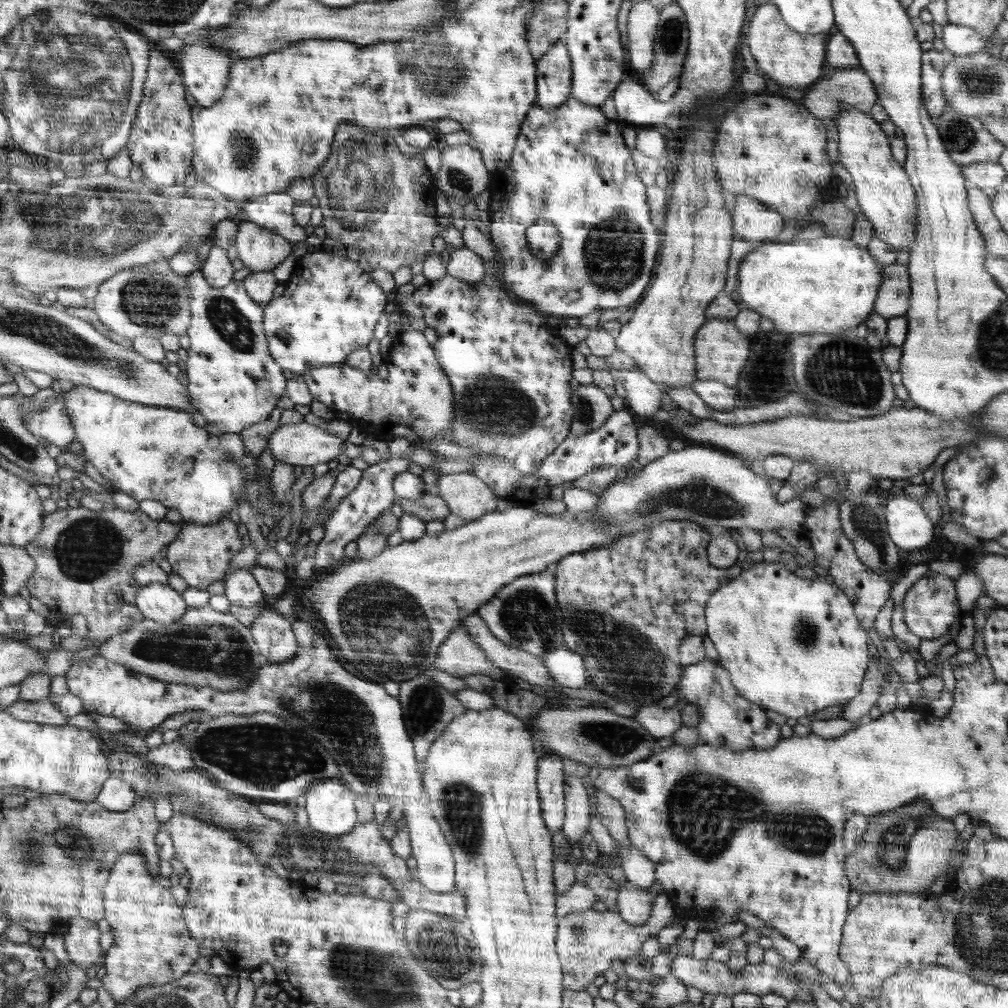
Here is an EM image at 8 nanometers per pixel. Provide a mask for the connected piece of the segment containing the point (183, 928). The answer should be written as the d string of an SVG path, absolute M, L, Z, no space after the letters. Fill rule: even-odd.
M140 850L121 854L115 866L111 868L103 893L104 918L108 921L114 936L114 942L105 952L104 966L100 979L103 987L110 993L116 1003L131 998L139 988L145 986L159 986L173 980L183 978L190 972L192 964L200 956L200 946L197 940L190 936L190 931L185 923L183 910L174 902L170 890L162 888L160 884L154 886L156 880L150 876L146 860Z

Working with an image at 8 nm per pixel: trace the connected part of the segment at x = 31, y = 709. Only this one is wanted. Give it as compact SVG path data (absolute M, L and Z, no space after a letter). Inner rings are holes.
M53 697L40 701L22 701L19 699L10 706L4 705L4 709L16 720L22 720L22 722L37 722L56 726L68 725L67 717L56 710Z

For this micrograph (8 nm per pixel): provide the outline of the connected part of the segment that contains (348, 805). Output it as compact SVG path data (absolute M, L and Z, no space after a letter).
M324 779L305 792L309 826L326 836L348 835L355 828L354 794L340 779Z

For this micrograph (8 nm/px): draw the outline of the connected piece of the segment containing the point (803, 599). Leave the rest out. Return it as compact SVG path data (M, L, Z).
M759 558L750 569L741 570L738 578L731 580L730 583L720 587L718 591L711 595L706 608L707 635L718 651L718 663L728 672L728 676L731 676L731 684L734 684L734 688L738 690L740 696L753 704L768 708L787 718L800 718L800 716L810 718L810 714L814 714L822 708L855 699L862 691L864 676L867 675L867 668L869 667L870 654L868 654L866 630L862 630L863 626L860 626L861 622L856 620L854 611L854 602L830 580L821 582L815 578L814 582L808 582L808 579L799 577L797 572L788 571L785 565L779 561L764 562Z

